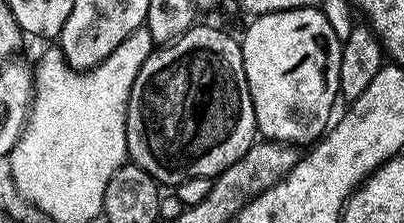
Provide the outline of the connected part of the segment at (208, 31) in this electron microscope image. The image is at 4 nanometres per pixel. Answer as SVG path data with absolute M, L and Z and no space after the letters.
M194 24L179 40L154 49L139 68L125 117L128 157L158 184L180 184L193 177L214 179L239 160L258 137L255 108L245 79L241 43L213 26Z

